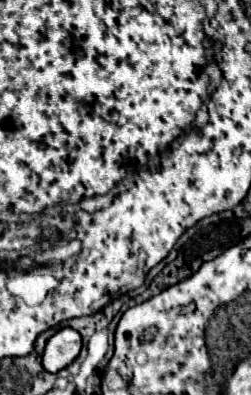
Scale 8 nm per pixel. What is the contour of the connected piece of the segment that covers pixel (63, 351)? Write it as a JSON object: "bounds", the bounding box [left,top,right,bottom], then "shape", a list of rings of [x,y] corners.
{"bounds":[42,328,82,374],"shape":[[[62,328],[48,340],[42,356],[42,366],[48,372],[58,374],[76,360],[80,350],[82,350],[80,332],[76,332],[74,328]]]}

